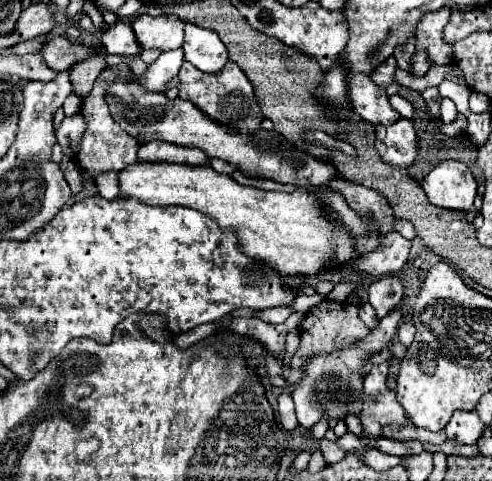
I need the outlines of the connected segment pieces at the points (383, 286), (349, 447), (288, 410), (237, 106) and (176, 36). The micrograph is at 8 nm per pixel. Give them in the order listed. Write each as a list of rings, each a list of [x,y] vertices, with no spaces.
[[[382,277],[378,281],[374,281],[368,289],[370,293],[370,305],[376,311],[376,317],[382,319],[384,315],[388,315],[392,309],[396,309],[402,301],[402,283],[396,277]]]
[[[346,433],[346,435],[342,435],[342,437],[338,437],[338,447],[340,449],[344,449],[346,453],[350,453],[350,451],[354,451],[356,447],[362,447],[360,445],[360,439],[356,437],[356,435],[352,435],[352,433]]]
[[[282,391],[278,395],[278,421],[280,421],[282,429],[286,429],[286,431],[294,431],[298,427],[294,403],[292,403],[292,397],[286,391]]]
[[[184,61],[182,69],[178,73],[178,79],[180,79],[178,97],[192,101],[204,115],[208,115],[210,119],[216,119],[216,123],[222,123],[224,127],[230,127],[232,131],[244,131],[248,135],[252,135],[256,129],[260,129],[264,115],[256,101],[252,83],[240,71],[240,67],[236,67],[236,63],[228,61],[220,73],[206,75],[206,73],[198,71],[192,63]]]
[[[140,15],[132,23],[136,41],[142,49],[160,49],[170,51],[178,49],[184,39],[184,21],[176,15]]]

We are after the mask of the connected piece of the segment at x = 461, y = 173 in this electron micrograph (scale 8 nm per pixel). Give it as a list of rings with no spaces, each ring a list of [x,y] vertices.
[[[442,161],[422,181],[428,201],[442,209],[470,211],[476,197],[476,179],[460,161]]]

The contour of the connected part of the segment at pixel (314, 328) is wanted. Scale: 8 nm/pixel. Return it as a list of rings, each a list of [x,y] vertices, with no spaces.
[[[322,301],[316,307],[312,307],[306,317],[300,323],[300,345],[294,357],[290,359],[290,367],[302,367],[312,355],[332,349],[350,347],[358,339],[368,335],[368,327],[358,317],[358,305],[350,303],[336,303],[336,301]]]

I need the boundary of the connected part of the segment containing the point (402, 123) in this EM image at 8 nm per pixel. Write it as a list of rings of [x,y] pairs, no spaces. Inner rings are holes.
[[[400,117],[392,125],[376,127],[376,149],[382,161],[394,167],[410,167],[418,147],[416,147],[416,131],[410,119]]]

